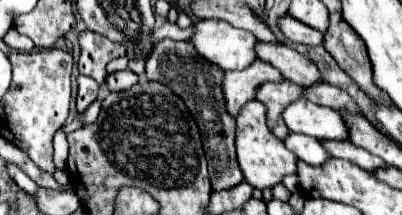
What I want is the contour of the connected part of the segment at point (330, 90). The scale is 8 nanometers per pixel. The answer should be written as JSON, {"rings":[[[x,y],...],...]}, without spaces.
{"rings":[[[317,83],[309,89],[303,89],[303,97],[317,103],[317,105],[323,105],[323,107],[331,107],[331,109],[337,109],[337,111],[345,109],[349,113],[361,115],[359,105],[347,93],[343,93],[339,87],[333,87],[329,83]]]}

